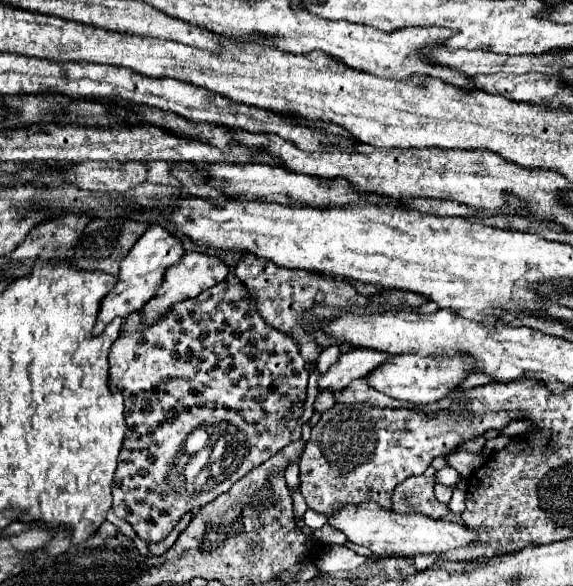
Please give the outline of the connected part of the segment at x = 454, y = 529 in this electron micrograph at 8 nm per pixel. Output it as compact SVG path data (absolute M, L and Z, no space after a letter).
M366 501L356 507L344 505L342 511L328 517L328 525L342 531L350 543L368 547L372 553L382 557L388 553L404 553L406 559L412 559L414 553L444 553L456 547L468 547L476 539L476 531L468 529L466 525L444 519L430 519L426 515L400 515L382 509L374 501Z

